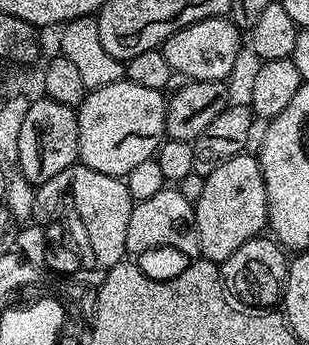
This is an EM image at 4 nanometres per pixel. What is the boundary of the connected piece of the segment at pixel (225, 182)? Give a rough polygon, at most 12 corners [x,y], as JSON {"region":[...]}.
{"region":[[260,161],[205,175],[201,254],[223,264],[269,221]]}

